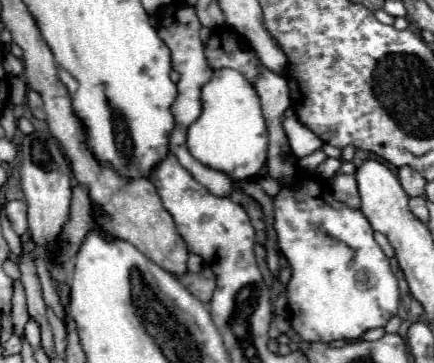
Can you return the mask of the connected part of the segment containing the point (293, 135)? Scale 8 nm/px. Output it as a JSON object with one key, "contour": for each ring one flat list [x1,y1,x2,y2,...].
{"contour":[[286,109,284,119,282,119,282,127,288,135,288,143,290,143,292,155,296,159,302,159,302,157,310,155,324,145,322,139,318,139,318,135,314,135,308,127,302,127,302,123,298,123,298,117,296,117,294,109]]}

